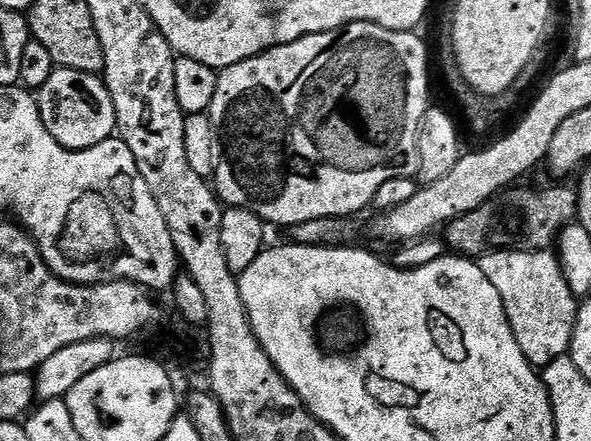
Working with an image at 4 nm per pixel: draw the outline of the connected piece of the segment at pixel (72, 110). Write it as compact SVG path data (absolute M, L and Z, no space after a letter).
M54 69L53 75L36 95L37 107L47 132L68 150L89 150L95 144L114 137L117 129L115 104L105 87L104 77L87 72Z

